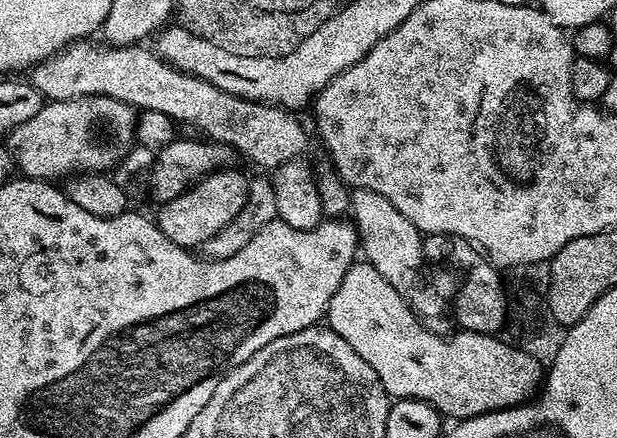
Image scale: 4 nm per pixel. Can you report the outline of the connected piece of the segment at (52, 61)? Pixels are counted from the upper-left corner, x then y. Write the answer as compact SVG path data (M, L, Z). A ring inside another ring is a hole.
M78 40L33 65L31 83L46 101L70 100L80 96L119 98L138 110L167 114L175 122L195 126L198 133L204 134L210 141L231 146L240 155L242 152L261 170L276 170L281 164L300 160L306 155L309 136L290 109L231 94L202 76L173 67L149 46L89 43L93 42Z

